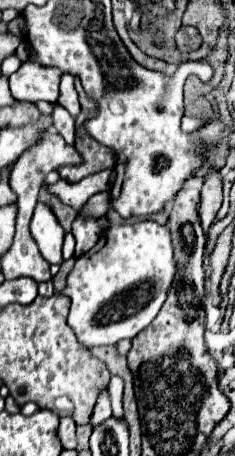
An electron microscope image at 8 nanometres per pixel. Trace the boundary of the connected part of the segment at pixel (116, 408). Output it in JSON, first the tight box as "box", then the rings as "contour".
{"box":[107,376,123,416],"contour":[[[111,376],[107,390],[109,390],[109,396],[111,396],[111,404],[113,404],[113,416],[123,416],[123,408],[121,408],[123,380],[119,376]]]}

